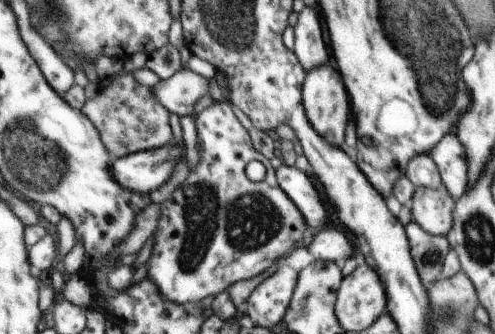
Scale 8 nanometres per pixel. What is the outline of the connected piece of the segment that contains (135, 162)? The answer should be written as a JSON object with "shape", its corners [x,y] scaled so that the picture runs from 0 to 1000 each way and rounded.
{"shape":[[[333,431],[325,443],[313,443],[303,449],[289,449],[236,473],[226,488],[226,533],[244,554],[246,563],[259,566],[263,575],[277,575],[283,581],[303,578],[311,566],[333,548],[349,497],[366,476],[366,464],[372,461],[368,434],[362,431]]]}

